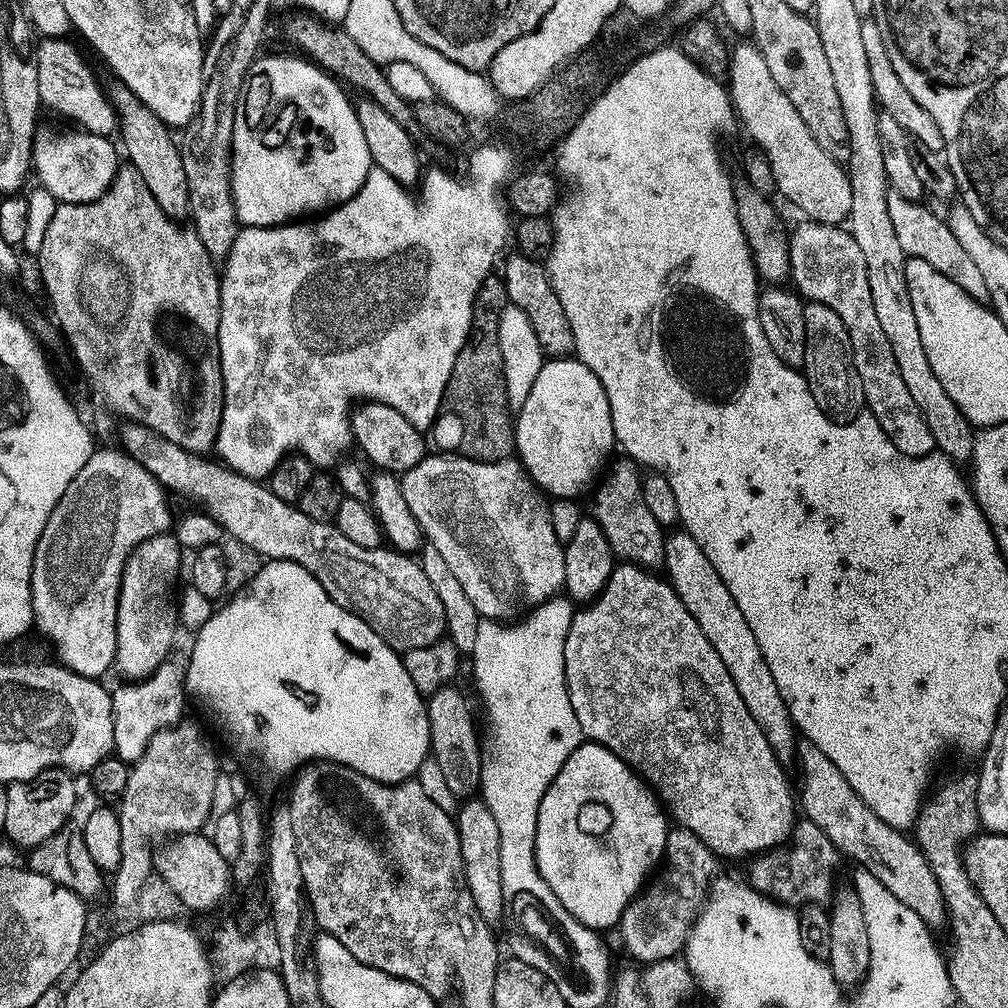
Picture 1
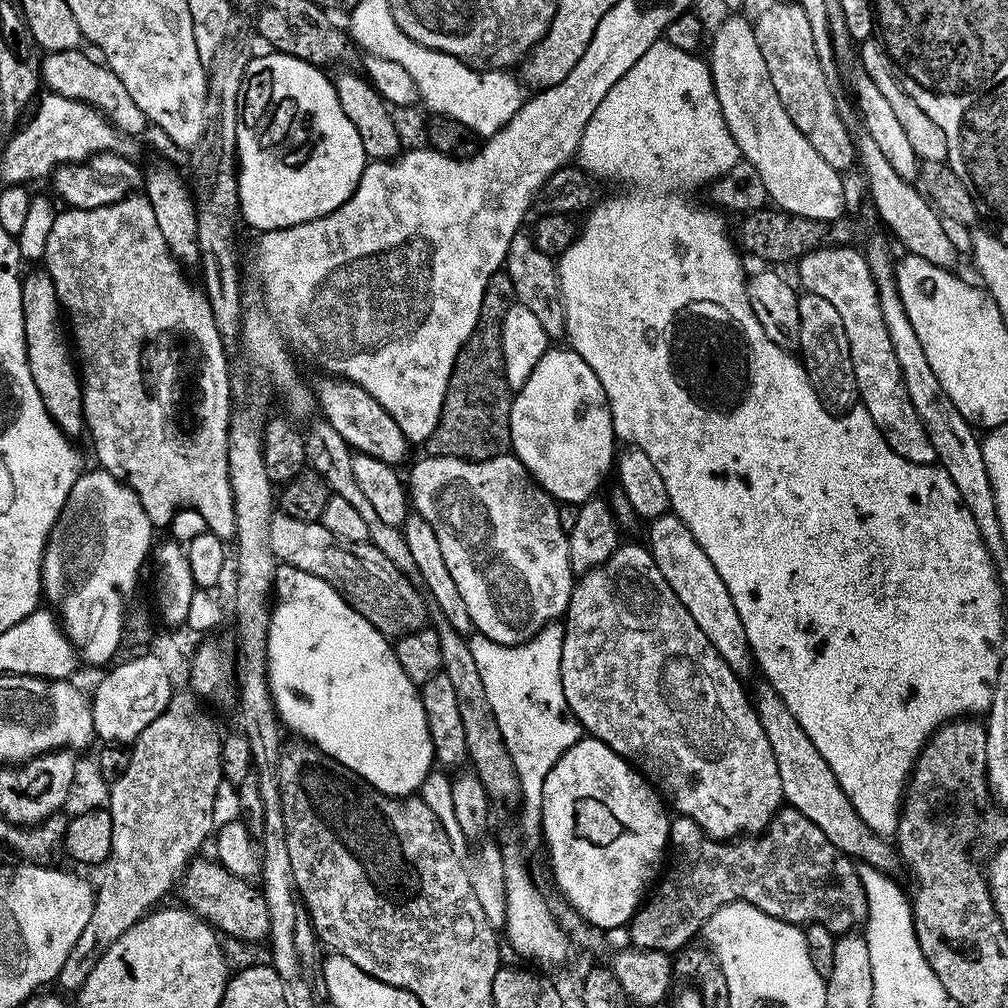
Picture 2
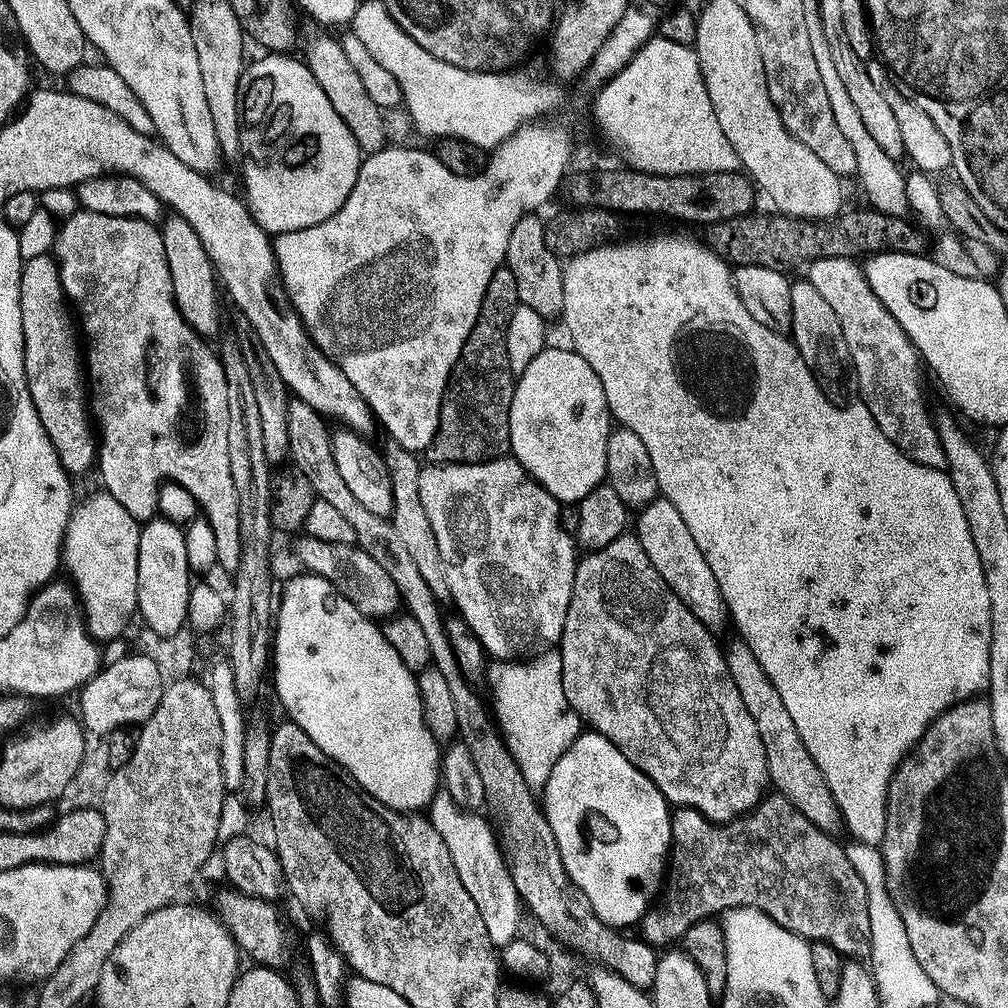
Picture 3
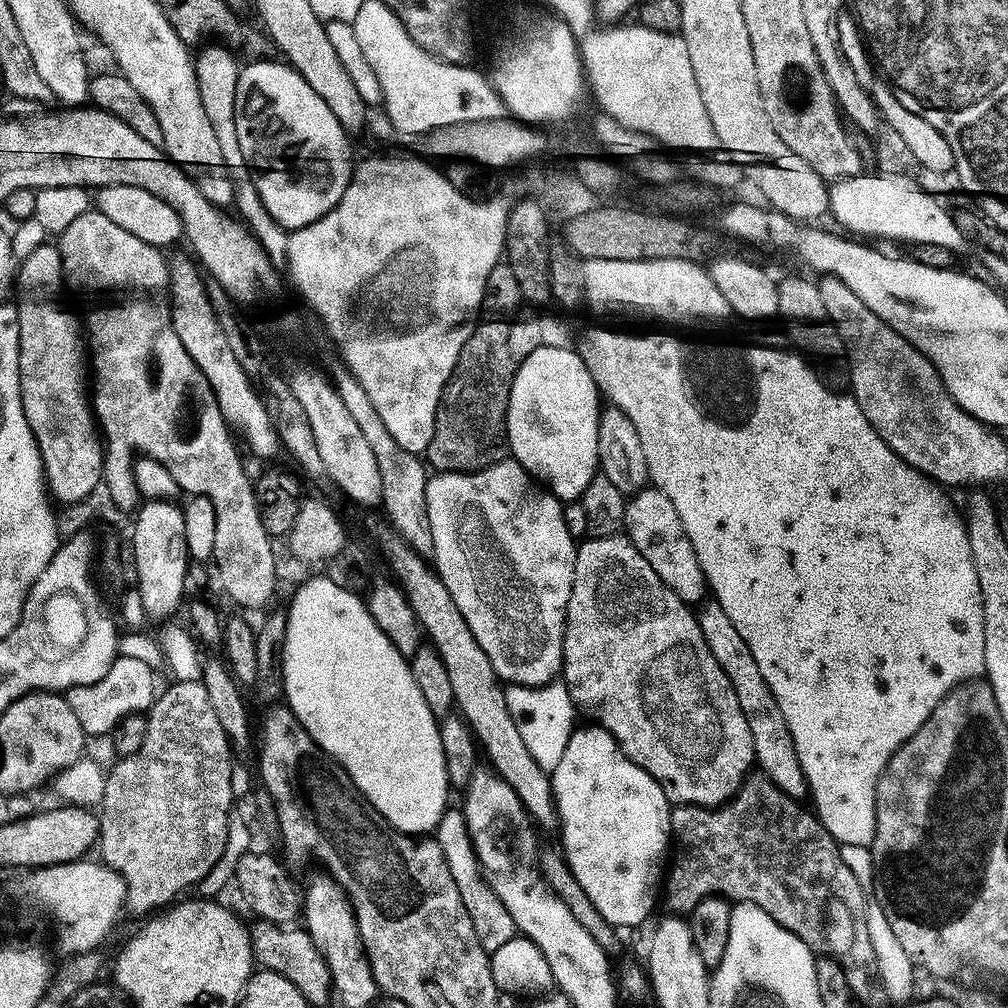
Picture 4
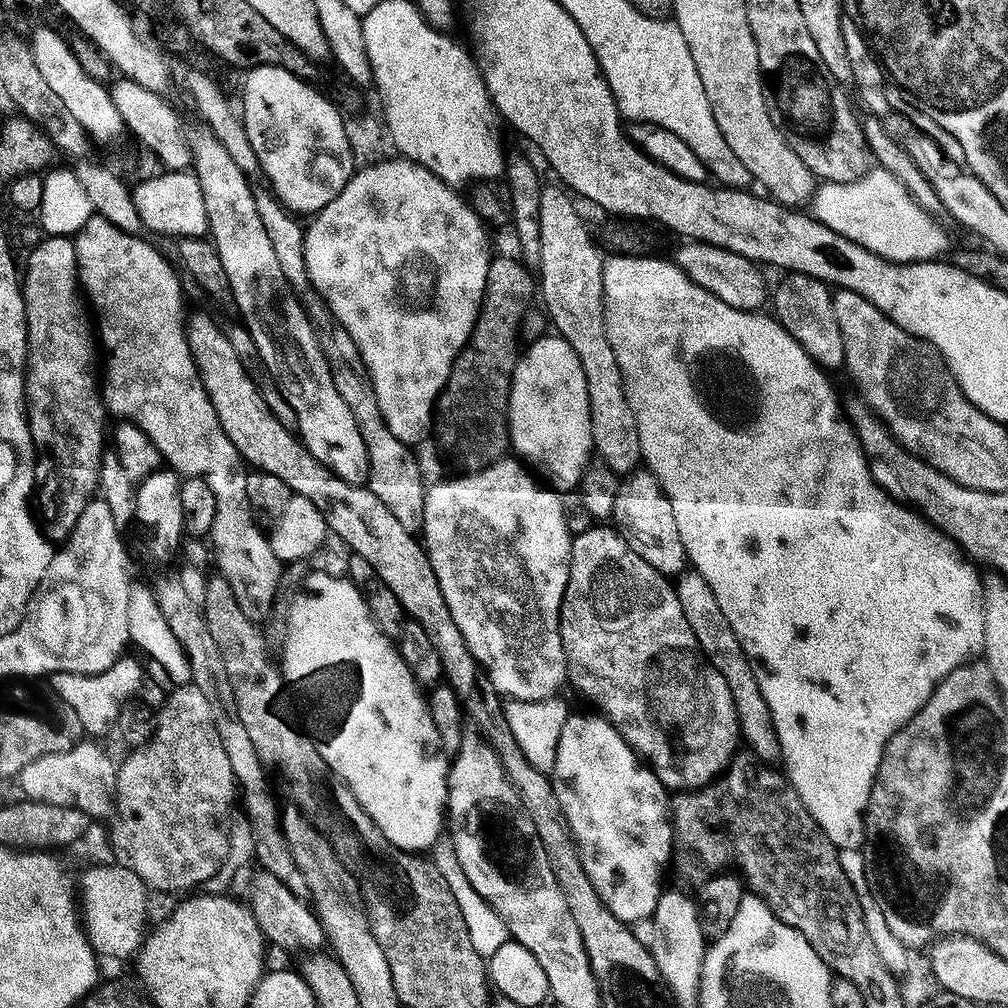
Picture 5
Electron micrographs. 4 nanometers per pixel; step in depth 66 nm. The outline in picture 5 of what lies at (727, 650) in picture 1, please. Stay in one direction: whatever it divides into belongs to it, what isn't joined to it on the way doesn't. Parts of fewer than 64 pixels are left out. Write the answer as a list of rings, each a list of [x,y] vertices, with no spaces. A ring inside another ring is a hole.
[[[633,471],[619,485],[613,515],[615,527],[630,546],[630,550],[646,558],[646,562],[650,562],[654,570],[669,578],[679,577],[685,571],[689,558],[686,546],[682,544],[682,534],[678,534],[674,506],[670,506],[670,498],[666,498],[666,494],[652,477],[651,472]]]

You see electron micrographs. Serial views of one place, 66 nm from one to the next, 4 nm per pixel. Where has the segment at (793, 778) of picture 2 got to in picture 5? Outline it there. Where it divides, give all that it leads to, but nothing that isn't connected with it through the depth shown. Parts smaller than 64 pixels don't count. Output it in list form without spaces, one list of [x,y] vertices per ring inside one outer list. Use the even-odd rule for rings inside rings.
[[[695,570],[685,571],[675,581],[674,587],[678,594],[678,602],[682,602],[686,620],[690,622],[694,636],[698,638],[700,651],[714,666],[714,670],[718,670],[718,674],[726,678],[726,686],[730,686],[730,698],[734,698],[734,710],[738,714],[743,743],[749,744],[764,759],[761,761],[779,761],[782,756],[780,743],[776,737],[776,728],[772,725],[770,706],[766,704],[766,698],[758,686],[757,669],[742,650],[738,634],[730,630],[730,622],[726,622],[726,614],[722,614],[718,607],[718,598],[714,598],[714,590],[710,590],[706,578],[702,578]]]

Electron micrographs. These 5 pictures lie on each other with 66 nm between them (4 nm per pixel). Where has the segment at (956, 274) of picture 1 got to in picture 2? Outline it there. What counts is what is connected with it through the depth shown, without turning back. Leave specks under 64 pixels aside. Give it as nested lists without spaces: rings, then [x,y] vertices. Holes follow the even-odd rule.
[[[863,126],[854,132],[855,151],[858,153],[859,167],[864,167],[864,180],[868,183],[868,192],[872,195],[872,204],[880,215],[880,220],[896,235],[896,240],[905,249],[907,255],[917,256],[939,268],[955,269],[956,244],[948,237],[944,229],[945,221],[941,213],[930,203],[927,195],[920,193],[915,183],[901,178],[898,170],[886,162],[882,150],[878,150],[878,142],[870,138]]]

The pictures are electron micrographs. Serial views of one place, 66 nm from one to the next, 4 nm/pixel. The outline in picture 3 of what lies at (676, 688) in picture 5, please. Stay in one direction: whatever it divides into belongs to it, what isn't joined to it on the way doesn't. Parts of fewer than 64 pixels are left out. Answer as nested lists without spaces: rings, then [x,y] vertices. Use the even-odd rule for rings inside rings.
[[[625,534],[614,538],[610,546],[602,546],[602,550],[581,555],[576,561],[574,574],[574,590],[570,598],[570,606],[566,610],[566,626],[558,641],[558,651],[562,662],[562,690],[566,694],[566,702],[575,710],[577,716],[591,731],[602,734],[635,766],[665,798],[669,805],[682,808],[697,808],[707,820],[723,822],[736,816],[743,816],[755,809],[769,787],[768,767],[766,766],[766,750],[762,750],[762,738],[758,738],[758,726],[754,726],[754,718],[742,706],[742,694],[738,694],[738,686],[728,673],[724,662],[721,645],[716,645],[713,633],[670,590],[666,582],[650,566],[650,558],[640,548],[635,535]]]

